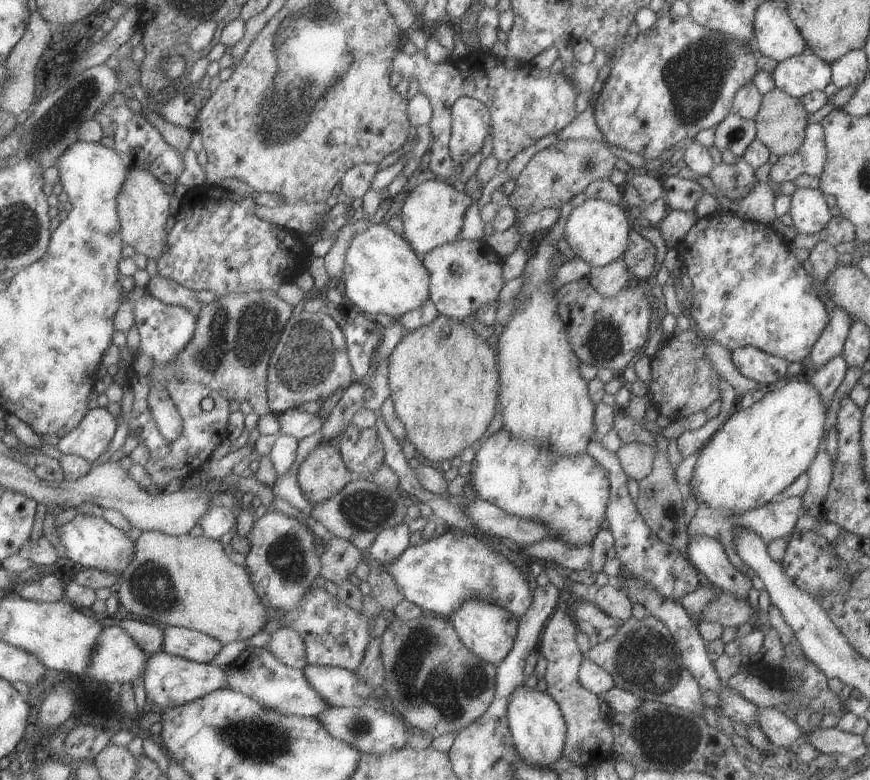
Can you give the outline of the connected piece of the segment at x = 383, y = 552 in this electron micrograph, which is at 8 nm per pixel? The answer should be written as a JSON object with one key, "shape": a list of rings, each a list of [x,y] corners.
{"shape":[[[407,521],[399,526],[384,530],[369,548],[369,555],[378,563],[389,567],[409,547],[408,540],[411,533],[407,529]]]}

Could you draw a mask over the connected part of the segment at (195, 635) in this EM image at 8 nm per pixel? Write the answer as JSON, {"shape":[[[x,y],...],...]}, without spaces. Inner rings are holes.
{"shape":[[[168,626],[164,629],[164,650],[198,663],[208,663],[215,660],[215,654],[221,652],[223,643],[204,632],[180,627]]]}

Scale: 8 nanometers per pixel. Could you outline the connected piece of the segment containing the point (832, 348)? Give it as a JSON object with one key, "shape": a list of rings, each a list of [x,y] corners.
{"shape":[[[834,306],[829,309],[828,315],[829,322],[810,350],[811,371],[820,369],[834,356],[841,355],[848,335],[851,318],[846,311],[841,307]]]}

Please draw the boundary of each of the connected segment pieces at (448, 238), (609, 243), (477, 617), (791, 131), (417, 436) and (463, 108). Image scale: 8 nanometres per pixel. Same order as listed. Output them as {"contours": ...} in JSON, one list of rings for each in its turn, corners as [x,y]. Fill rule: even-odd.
{"contours":[[[[425,176],[417,179],[408,186],[409,195],[401,206],[400,218],[403,226],[403,236],[408,241],[419,257],[423,258],[425,254],[445,243],[452,243],[457,240],[459,228],[463,224],[463,212],[471,204],[471,198],[464,193],[455,191],[452,184],[445,184],[445,180],[439,181],[439,178],[433,180]]],[[[586,198],[579,206],[571,209],[565,223],[564,238],[575,257],[578,256],[591,267],[602,267],[613,263],[625,252],[630,229],[627,214],[619,205]]],[[[477,599],[465,600],[462,606],[449,616],[449,621],[459,634],[465,648],[483,662],[499,664],[511,650],[518,622],[501,607]]],[[[774,87],[762,94],[759,110],[753,120],[756,128],[756,138],[759,139],[771,154],[778,157],[795,152],[804,139],[804,130],[808,125],[807,111],[798,98],[785,94]]],[[[438,315],[427,326],[403,333],[389,361],[389,387],[393,404],[414,450],[429,462],[438,464],[442,460],[451,461],[464,448],[478,444],[496,413],[499,386],[495,356],[481,337],[461,321]]],[[[461,97],[449,110],[448,153],[458,165],[467,162],[490,134],[489,109],[477,99]]]]}

